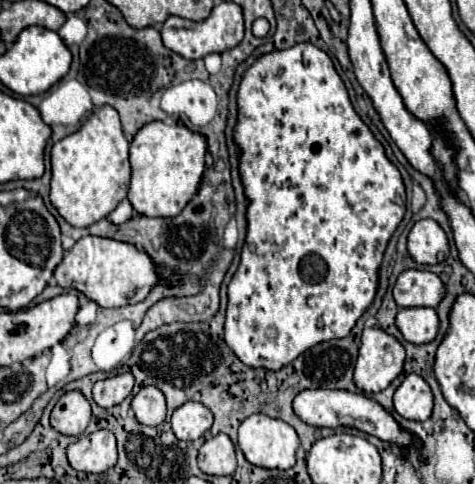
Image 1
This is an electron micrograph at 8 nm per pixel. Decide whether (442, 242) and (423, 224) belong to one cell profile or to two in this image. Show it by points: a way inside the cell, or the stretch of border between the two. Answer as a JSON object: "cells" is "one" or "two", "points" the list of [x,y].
{"cells":"one","points":[[431,233]]}

